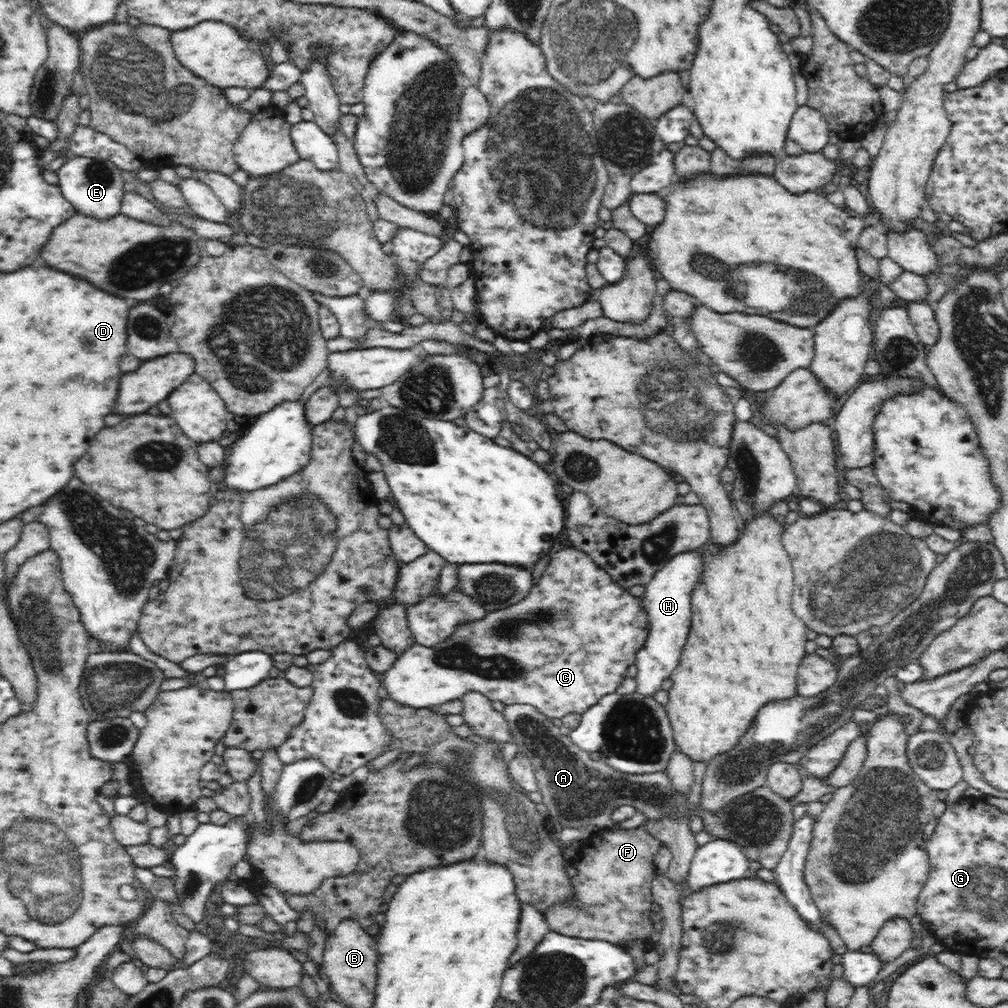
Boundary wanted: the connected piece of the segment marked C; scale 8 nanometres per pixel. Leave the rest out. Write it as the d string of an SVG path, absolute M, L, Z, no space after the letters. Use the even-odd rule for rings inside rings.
M571 546L571 547L566 547L566 548L563 548L563 549L561 549L561 550L558 550L558 551L556 551L556 552L554 552L554 553L552 553L552 554L551 554L551 555L550 555L550 558L549 558L549 561L548 561L548 563L547 563L547 566L546 566L546 568L545 568L545 570L544 570L544 572L543 572L543 573L542 573L542 576L541 576L541 578L540 578L540 580L539 580L539 582L538 582L538 583L536 583L536 584L535 584L535 585L534 585L534 588L531 588L531 589L530 589L530 590L529 590L529 593L528 593L528 594L527 594L527 596L526 596L526 597L524 597L524 598L523 598L523 599L522 599L522 600L519 600L519 601L518 601L518 602L515 602L515 604L514 604L514 605L513 605L513 604L509 604L509 605L506 605L506 606L505 606L505 607L502 607L502 608L501 608L501 609L496 609L496 610L491 610L491 611L487 611L487 612L486 612L486 614L485 614L485 615L484 615L484 616L483 616L483 617L480 617L480 618L479 618L479 620L472 620L472 621L460 621L460 622L459 622L459 624L458 624L458 625L456 625L456 626L455 626L455 628L454 628L454 632L452 632L452 633L450 633L450 634L449 634L449 635L448 635L448 638L446 638L446 640L444 640L444 642L440 642L440 643L438 643L438 644L435 644L435 646L434 646L434 647L428 647L428 646L421 646L421 645L420 645L420 644L416 644L416 643L414 643L414 644L413 644L413 646L412 646L412 647L410 647L410 648L409 648L409 650L406 650L406 651L405 651L405 652L404 652L404 654L402 654L402 655L400 655L400 656L399 656L399 658L398 658L398 659L397 659L397 660L396 660L396 662L394 662L394 664L393 664L393 666L392 666L392 669L391 669L391 670L388 670L388 672L386 672L386 673L385 673L385 674L384 674L384 683L383 683L383 687L384 687L384 688L386 688L386 690L387 690L387 691L388 691L388 692L390 692L390 696L392 696L392 698L394 698L394 701L395 701L395 702L398 702L398 703L400 703L400 704L401 704L401 705L404 705L404 706L410 706L410 707L411 707L411 708L413 708L413 709L430 709L430 707L432 707L432 706L434 706L434 707L438 707L438 706L440 706L440 705L444 705L444 704L445 704L445 703L446 703L446 702L453 702L453 701L456 701L456 700L459 700L459 699L460 699L460 700L461 700L461 699L462 699L462 698L463 698L463 697L462 697L462 696L464 696L464 694L466 694L466 693L468 693L468 692L479 692L479 693L480 693L480 694L483 694L483 695L484 695L484 696L485 696L485 697L486 697L486 698L488 698L488 700L490 700L490 701L491 701L491 702L492 702L492 701L497 701L497 702L500 702L500 703L503 703L503 704L504 704L504 705L505 705L505 706L506 706L506 705L512 705L512 704L516 704L516 705L518 705L518 704L520 704L520 705L522 705L522 704L524 704L524 705L529 705L529 706L532 706L532 707L533 707L533 708L536 708L536 709L537 709L537 710L538 710L538 712L540 712L540 714L542 714L542 715L544 715L544 716L546 716L546 717L548 717L548 719L550 719L550 720L553 720L553 719L562 719L562 718L563 718L563 717L564 717L564 716L567 716L567 715L568 715L568 714L573 714L573 713L575 713L575 714L578 714L578 715L580 715L580 716L581 716L581 715L582 715L582 714L583 714L583 713L584 713L584 712L586 712L586 710L589 710L589 709L590 709L590 708L591 708L591 707L592 707L592 706L595 706L595 705L596 705L596 704L598 704L598 702L599 702L599 701L600 701L600 700L601 700L601 698L602 698L602 697L604 697L604 696L605 696L605 695L607 695L607 694L610 694L610 693L614 693L614 692L616 692L616 690L617 690L617 688L618 688L618 687L619 687L619 686L620 686L620 685L621 685L621 684L622 684L622 682L623 682L623 681L624 681L624 680L625 680L625 679L626 679L626 678L627 678L627 670L628 670L628 668L630 668L630 666L632 666L632 665L633 665L633 664L636 664L636 654L637 654L637 653L638 653L638 652L639 652L639 651L640 651L640 650L641 650L641 649L642 649L642 648L643 648L643 647L644 647L644 643L646 643L646 642L647 642L647 641L648 641L648 638L649 638L649 636L648 636L648 630L649 630L649 628L648 628L648 613L646 613L646 612L644 612L644 603L642 603L642 600L641 600L641 597L640 597L640 596L635 596L635 595L634 595L634 594L632 594L632 592L631 592L631 591L630 591L630 589L629 589L629 588L625 588L625 589L624 589L624 588L622 588L622 586L620 586L620 585L618 585L618 584L616 584L616 582L614 582L614 580L612 580L612 577L611 577L611 576L610 576L610 575L609 575L609 574L608 574L608 573L607 573L607 572L606 572L606 571L605 571L605 570L604 570L604 569L603 569L603 568L600 568L600 566L597 566L597 564L596 564L596 563L594 563L594 561L593 561L593 560L592 560L592 559L591 559L591 558L590 558L590 556L589 556L589 555L588 555L588 554L586 554L586 553L585 553L585 552L584 552L584 551L580 551L580 549L577 549L577 548L576 548L576 547L574 547L574 546ZM612 612L618 612L618 616L620 616L620 620L610 620L610 618L608 618L608 616L612 616Z

